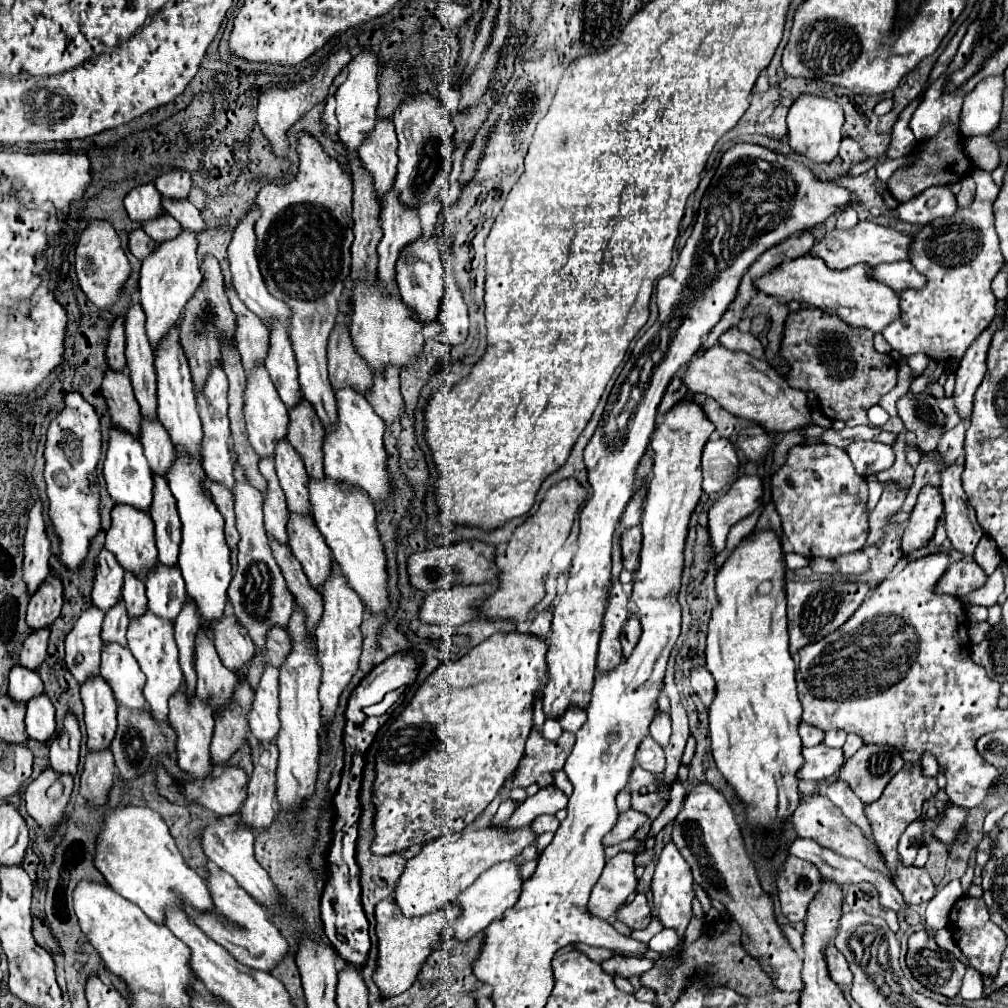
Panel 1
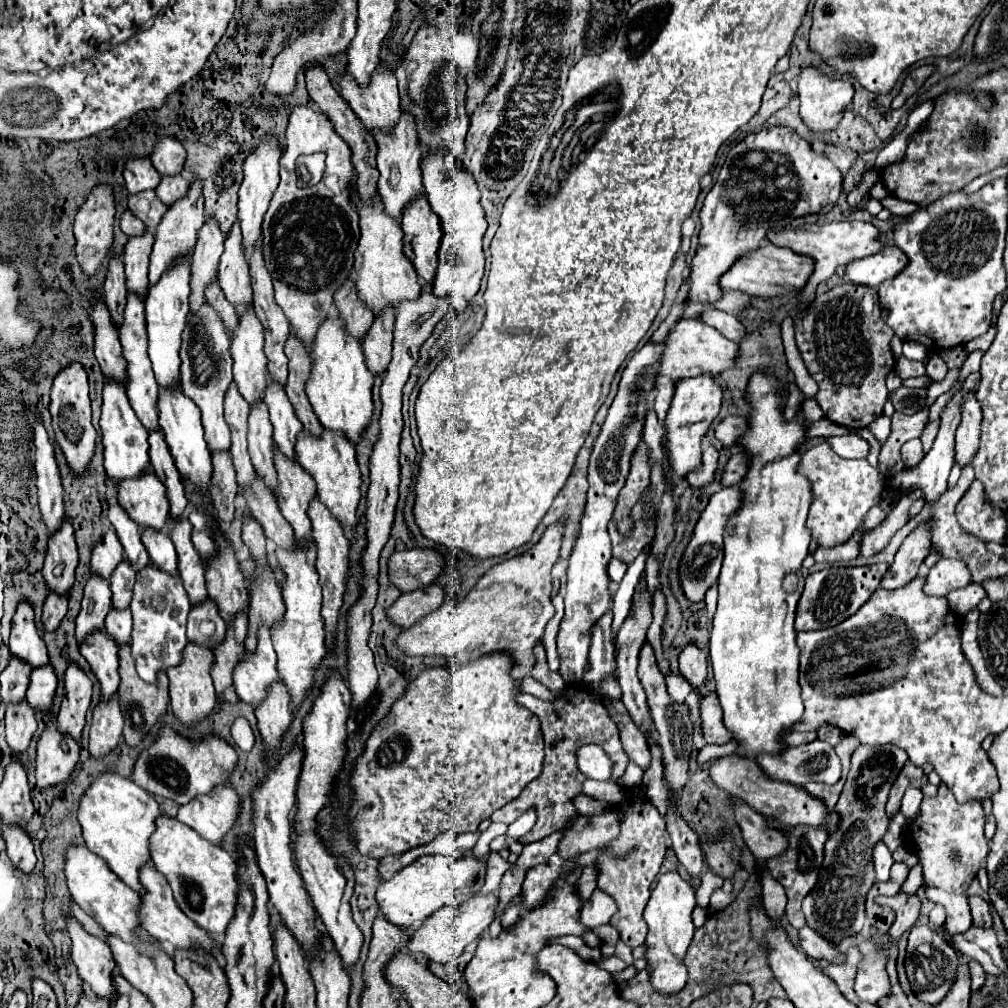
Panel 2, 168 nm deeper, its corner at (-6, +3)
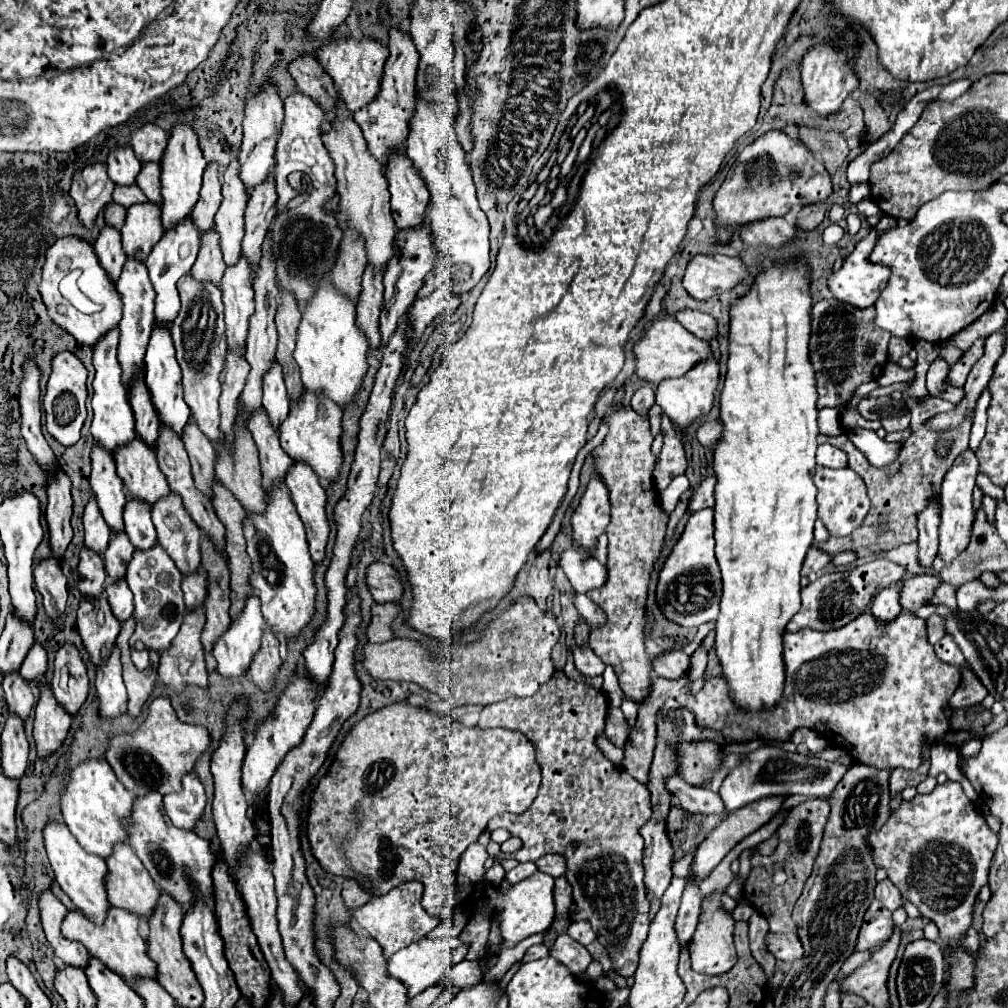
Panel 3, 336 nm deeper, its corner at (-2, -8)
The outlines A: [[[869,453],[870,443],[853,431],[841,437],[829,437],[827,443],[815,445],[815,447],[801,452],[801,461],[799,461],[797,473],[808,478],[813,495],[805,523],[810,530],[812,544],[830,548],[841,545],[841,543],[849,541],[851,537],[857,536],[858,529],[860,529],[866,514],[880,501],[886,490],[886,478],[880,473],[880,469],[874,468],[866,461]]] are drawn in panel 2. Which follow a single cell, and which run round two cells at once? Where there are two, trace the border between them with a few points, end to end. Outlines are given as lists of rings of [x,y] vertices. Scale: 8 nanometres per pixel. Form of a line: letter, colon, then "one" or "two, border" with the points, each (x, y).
A: two, border (828, 442), (841, 456), (865, 459)

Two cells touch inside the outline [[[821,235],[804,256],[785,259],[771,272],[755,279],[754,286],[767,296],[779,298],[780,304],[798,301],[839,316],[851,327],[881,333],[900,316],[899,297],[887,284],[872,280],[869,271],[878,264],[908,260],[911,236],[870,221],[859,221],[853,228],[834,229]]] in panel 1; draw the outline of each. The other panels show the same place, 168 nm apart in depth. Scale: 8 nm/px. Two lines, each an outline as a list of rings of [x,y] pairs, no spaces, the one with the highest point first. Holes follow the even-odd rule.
[[[859,221],[853,228],[834,229],[828,233],[822,232],[821,235],[822,238],[818,236],[816,243],[807,254],[818,257],[826,263],[827,268],[833,270],[844,270],[854,267],[856,264],[866,264],[873,267],[878,264],[908,260],[911,246],[911,236],[870,221]]]
[[[807,253],[800,258],[785,259],[771,272],[754,280],[760,292],[779,298],[780,304],[798,301],[807,307],[820,308],[826,313],[839,316],[851,327],[866,328],[872,333],[881,333],[887,324],[900,316],[898,293],[887,284],[872,280],[869,275],[871,266],[856,264],[844,270],[827,268],[818,257]]]

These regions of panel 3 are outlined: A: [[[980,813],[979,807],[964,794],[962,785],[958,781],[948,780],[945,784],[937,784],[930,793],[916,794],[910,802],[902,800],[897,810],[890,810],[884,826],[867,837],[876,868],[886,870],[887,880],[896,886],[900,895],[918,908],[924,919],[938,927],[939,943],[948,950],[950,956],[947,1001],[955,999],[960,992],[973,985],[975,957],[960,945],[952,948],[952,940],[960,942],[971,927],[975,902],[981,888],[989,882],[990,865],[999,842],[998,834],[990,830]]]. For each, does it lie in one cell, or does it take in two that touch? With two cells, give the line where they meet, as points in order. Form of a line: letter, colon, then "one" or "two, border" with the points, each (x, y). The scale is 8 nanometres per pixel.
A: one

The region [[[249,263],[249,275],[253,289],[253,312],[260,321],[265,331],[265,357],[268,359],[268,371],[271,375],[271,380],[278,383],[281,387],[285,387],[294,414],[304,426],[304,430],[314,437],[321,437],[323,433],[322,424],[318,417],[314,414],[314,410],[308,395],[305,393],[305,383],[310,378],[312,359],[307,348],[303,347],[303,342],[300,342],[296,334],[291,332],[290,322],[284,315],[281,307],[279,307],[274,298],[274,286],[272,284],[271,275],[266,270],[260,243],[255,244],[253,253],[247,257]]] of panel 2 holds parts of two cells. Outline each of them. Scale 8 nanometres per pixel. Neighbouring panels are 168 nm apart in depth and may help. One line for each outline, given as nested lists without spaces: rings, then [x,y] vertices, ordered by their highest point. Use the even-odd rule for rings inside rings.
[[[260,243],[255,244],[253,253],[247,257],[249,263],[249,275],[251,278],[251,285],[253,289],[253,312],[260,321],[265,331],[265,357],[268,359],[268,371],[271,375],[271,380],[278,383],[281,387],[285,387],[287,383],[288,371],[288,357],[285,355],[285,341],[291,335],[290,322],[284,315],[281,307],[279,307],[274,298],[274,286],[272,284],[271,275],[266,270]]]
[[[293,332],[285,341],[285,355],[288,357],[289,362],[289,375],[285,391],[294,408],[294,414],[304,426],[306,432],[314,437],[321,437],[323,433],[322,424],[314,414],[308,395],[305,393],[305,383],[311,374],[312,359],[307,348],[303,347],[303,342],[300,342]]]

